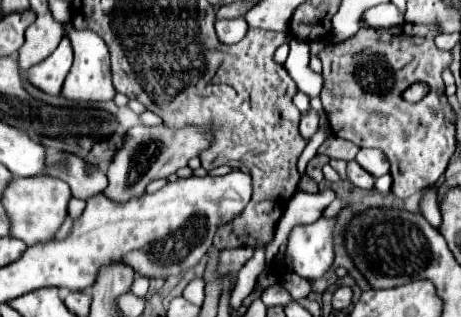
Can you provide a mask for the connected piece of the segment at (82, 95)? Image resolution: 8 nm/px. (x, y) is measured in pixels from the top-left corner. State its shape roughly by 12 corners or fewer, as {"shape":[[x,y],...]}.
{"shape":[[91,29],[67,37],[75,61],[61,93],[73,101],[109,101],[109,51]]}

